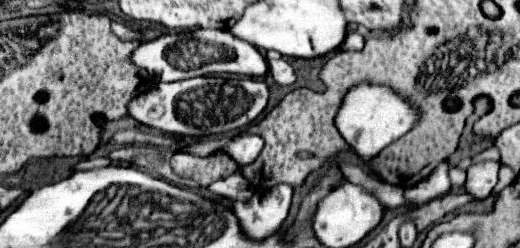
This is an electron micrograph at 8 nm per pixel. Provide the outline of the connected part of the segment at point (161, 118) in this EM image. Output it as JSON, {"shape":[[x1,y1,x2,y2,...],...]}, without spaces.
{"shape":[[199,76,169,84,159,82,127,104,127,116,173,136,215,136,231,134,249,126,263,112,267,100,269,88,261,80]]}

